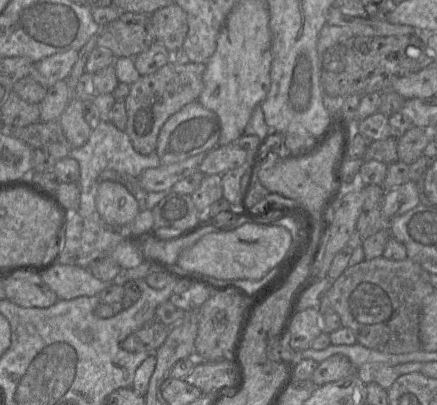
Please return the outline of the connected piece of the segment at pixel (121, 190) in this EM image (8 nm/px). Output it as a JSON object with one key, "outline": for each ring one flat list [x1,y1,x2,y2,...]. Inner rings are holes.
{"outline":[[110,180,98,184,95,204,103,224,110,228,130,224,140,212,135,197,127,187]]}

